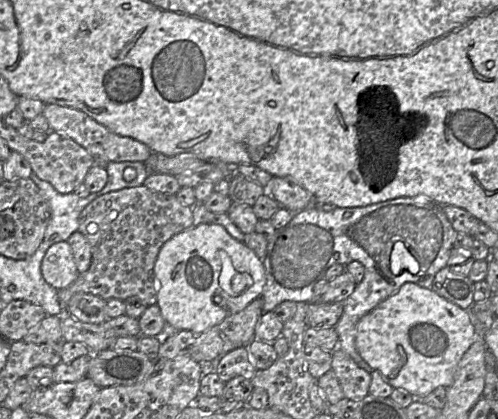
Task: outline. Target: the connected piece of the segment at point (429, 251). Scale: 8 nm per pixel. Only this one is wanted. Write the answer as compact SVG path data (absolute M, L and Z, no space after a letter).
M424 195L351 208L317 206L314 200L310 207L293 213L291 221L276 230L268 240L263 259L266 273L262 293L263 313L273 311L284 301L318 302L314 286L325 278L327 270L333 264L346 266L352 261L359 261L364 266L364 277L343 301L343 312L334 328L338 334L338 348L371 375L373 369L362 359L355 346L357 323L406 282L430 289L435 274L447 266L456 233L443 206Z

